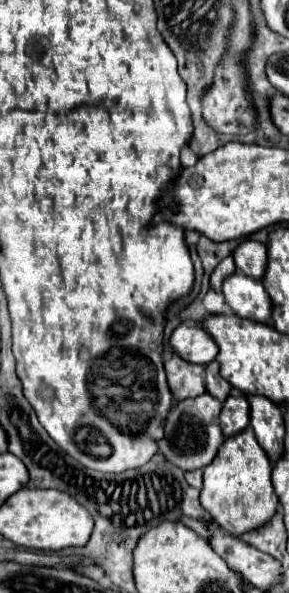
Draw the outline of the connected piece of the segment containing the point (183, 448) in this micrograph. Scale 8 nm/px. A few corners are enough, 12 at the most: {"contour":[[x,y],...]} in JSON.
{"contour":[[208,392],[170,410],[158,442],[182,470],[208,466],[224,442]]}

